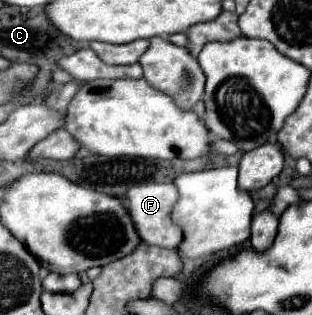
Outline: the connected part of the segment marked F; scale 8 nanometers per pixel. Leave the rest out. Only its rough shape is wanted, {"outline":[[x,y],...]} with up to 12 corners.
{"outline":[[141,182],[125,194],[139,238],[177,248],[175,184]]}

